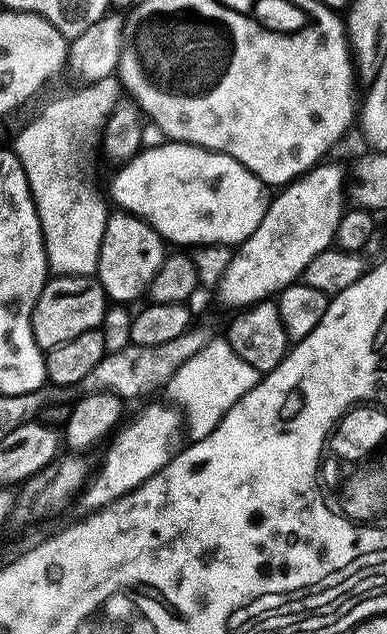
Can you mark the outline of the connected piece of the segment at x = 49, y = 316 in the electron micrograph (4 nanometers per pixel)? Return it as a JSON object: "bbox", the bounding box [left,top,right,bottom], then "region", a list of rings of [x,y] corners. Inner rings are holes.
{"bbox":[33,275,107,350],"region":[[[54,275],[46,279],[45,289],[33,307],[33,337],[43,350],[71,342],[71,338],[104,325],[107,297],[101,281],[93,276]]]}

